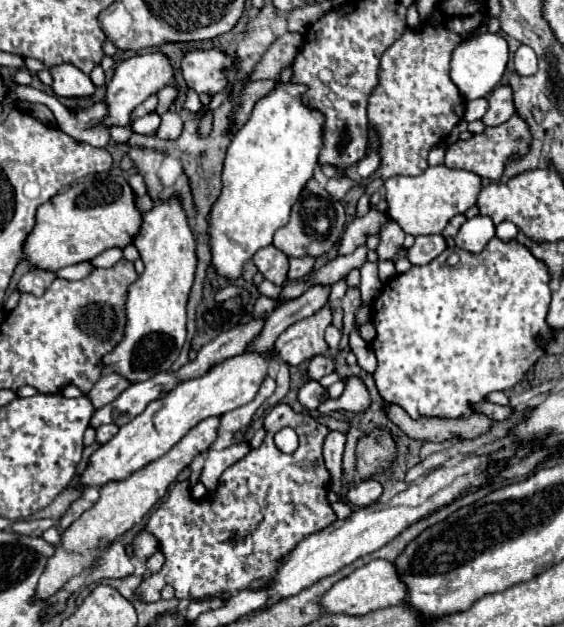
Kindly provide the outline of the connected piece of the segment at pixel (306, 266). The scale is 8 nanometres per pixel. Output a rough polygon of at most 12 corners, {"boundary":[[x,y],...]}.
{"boundary":[[290,259],[288,277],[306,277],[316,259]]}

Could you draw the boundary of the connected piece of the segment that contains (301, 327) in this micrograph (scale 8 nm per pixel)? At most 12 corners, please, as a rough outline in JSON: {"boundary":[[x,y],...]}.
{"boundary":[[332,311],[290,325],[276,341],[288,365],[330,355],[324,329]]}

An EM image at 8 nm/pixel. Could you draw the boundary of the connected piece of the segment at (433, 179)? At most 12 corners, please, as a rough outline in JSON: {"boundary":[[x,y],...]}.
{"boundary":[[428,167],[394,175],[384,189],[404,233],[442,233],[474,207],[472,171]]}

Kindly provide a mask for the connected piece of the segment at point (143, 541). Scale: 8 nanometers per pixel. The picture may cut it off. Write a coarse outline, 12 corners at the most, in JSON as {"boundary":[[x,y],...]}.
{"boundary":[[144,531],[134,539],[134,557],[146,565],[158,551],[154,535]]}

